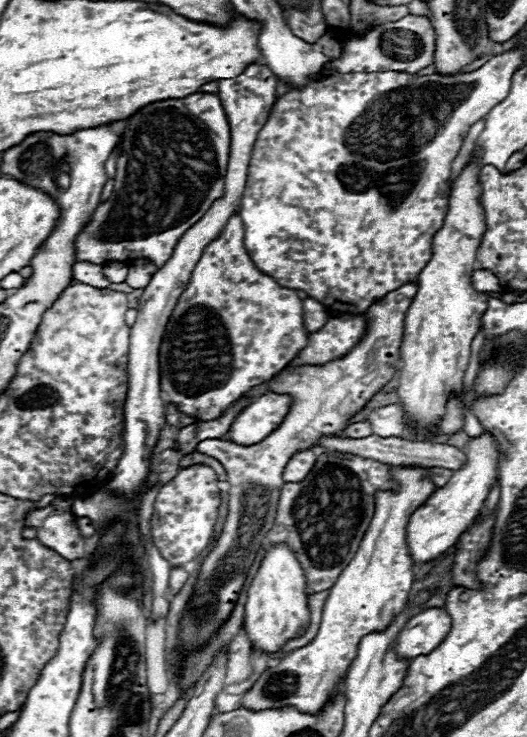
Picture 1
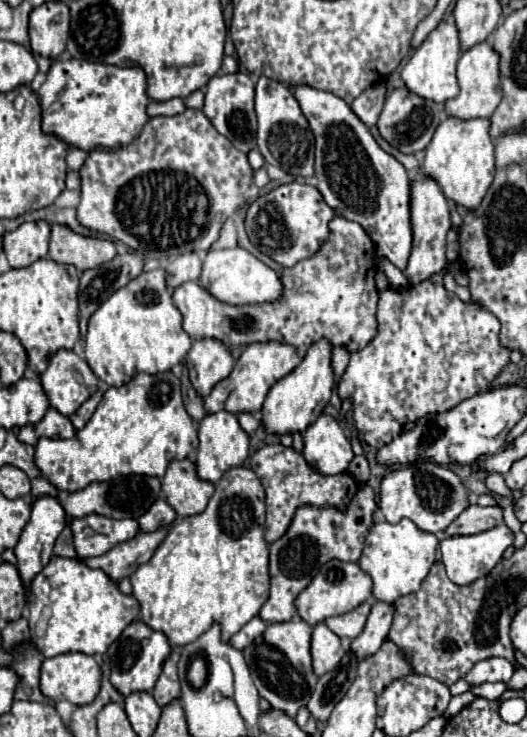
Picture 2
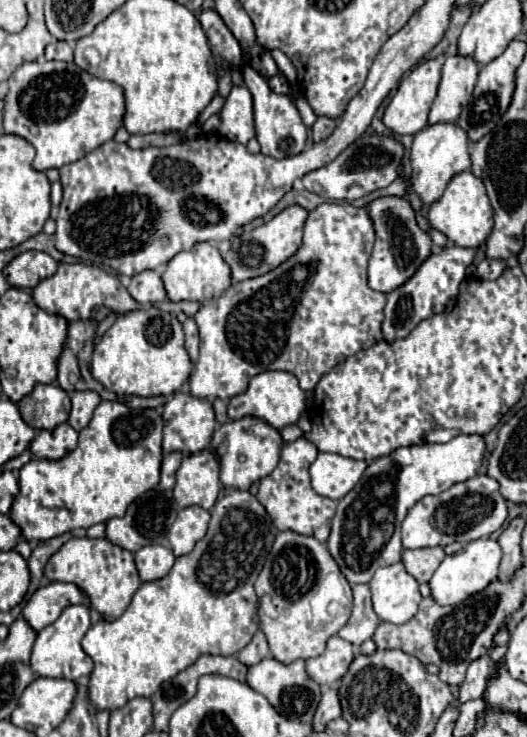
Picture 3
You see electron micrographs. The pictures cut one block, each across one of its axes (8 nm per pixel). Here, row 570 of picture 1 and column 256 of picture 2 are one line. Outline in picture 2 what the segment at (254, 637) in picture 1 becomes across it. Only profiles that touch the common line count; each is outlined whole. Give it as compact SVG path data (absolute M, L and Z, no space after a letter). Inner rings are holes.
M236 246L232 250L212 250L204 258L204 268L200 276L200 284L218 300L226 304L262 304L276 300L282 294L282 280L278 272L260 262L248 250Z

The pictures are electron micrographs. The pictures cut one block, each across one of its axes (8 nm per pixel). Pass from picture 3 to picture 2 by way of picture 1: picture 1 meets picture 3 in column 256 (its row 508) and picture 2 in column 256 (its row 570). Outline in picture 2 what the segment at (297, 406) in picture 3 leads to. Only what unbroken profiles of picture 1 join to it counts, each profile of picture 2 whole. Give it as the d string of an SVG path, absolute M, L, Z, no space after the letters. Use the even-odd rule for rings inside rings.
M266 342L266 344L248 344L244 352L240 354L234 370L226 380L220 380L212 392L204 398L206 410L208 412L218 412L218 410L228 410L232 414L238 412L252 412L258 414L262 410L262 404L266 400L266 394L270 388L290 374L296 366L300 364L300 356L292 344L282 344L282 342Z

